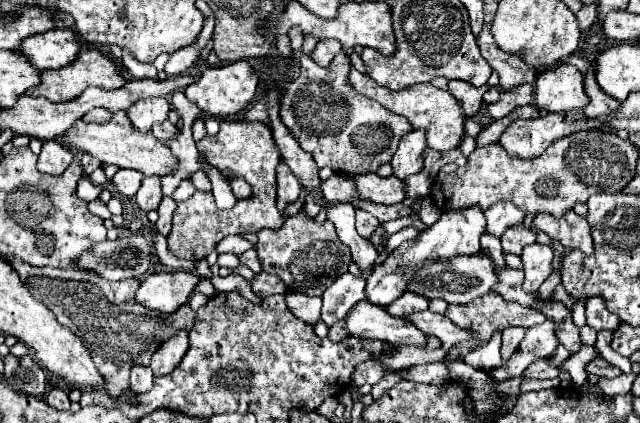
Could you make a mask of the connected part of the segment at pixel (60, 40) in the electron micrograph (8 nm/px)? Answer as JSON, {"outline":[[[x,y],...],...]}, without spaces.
{"outline":[[[50,29],[26,37],[18,49],[36,69],[58,69],[72,63],[80,51],[80,43],[72,29]]]}

